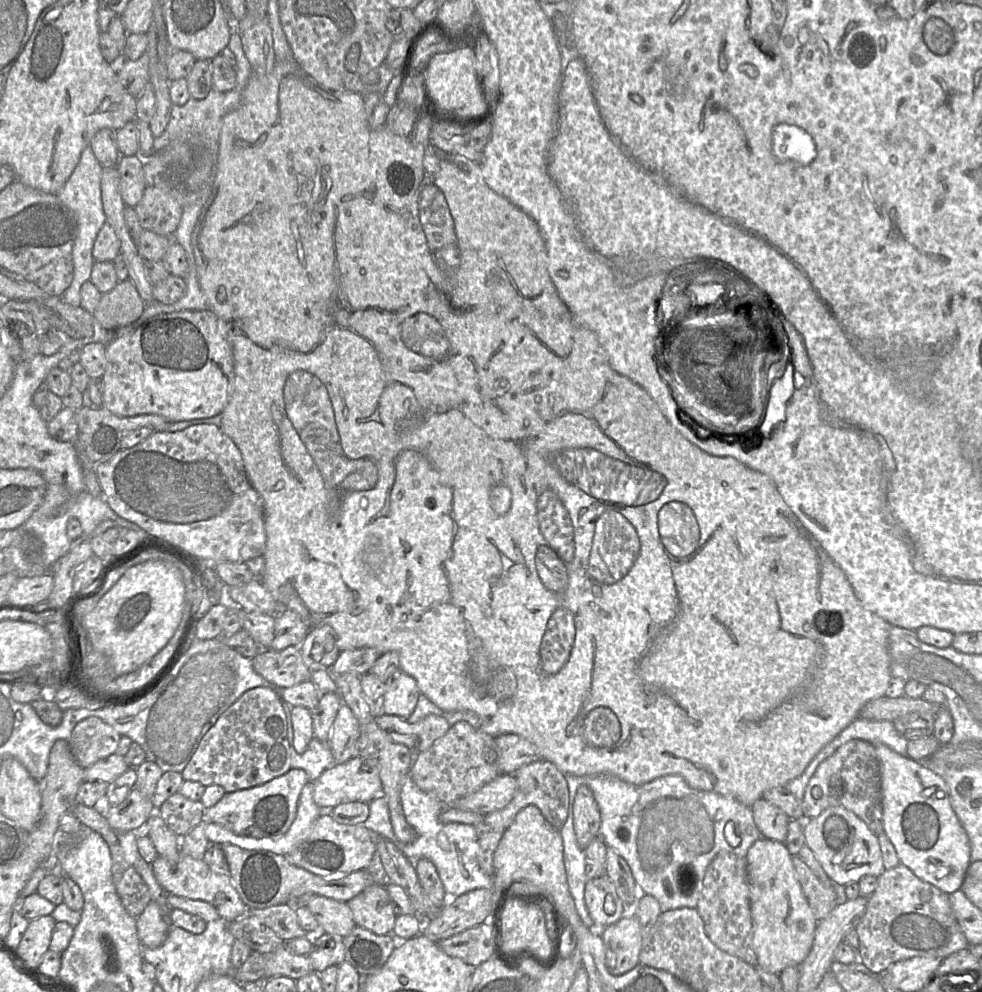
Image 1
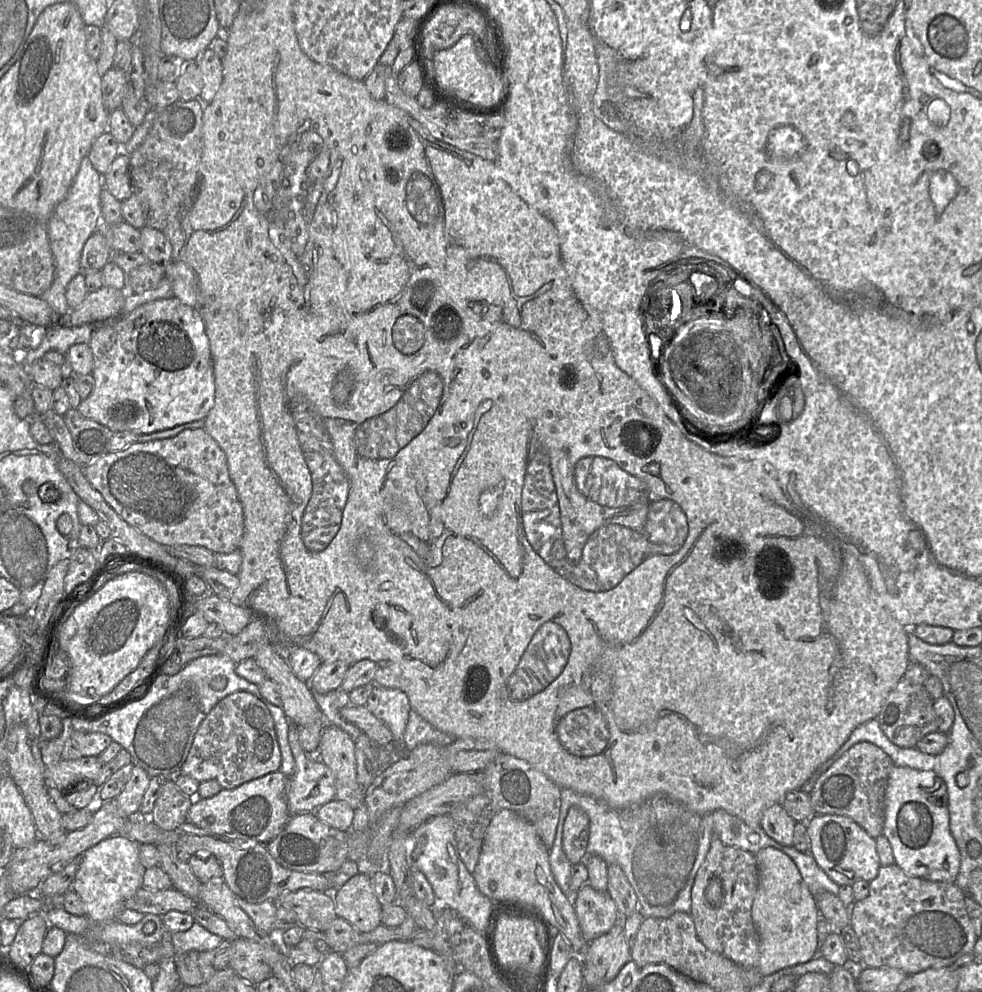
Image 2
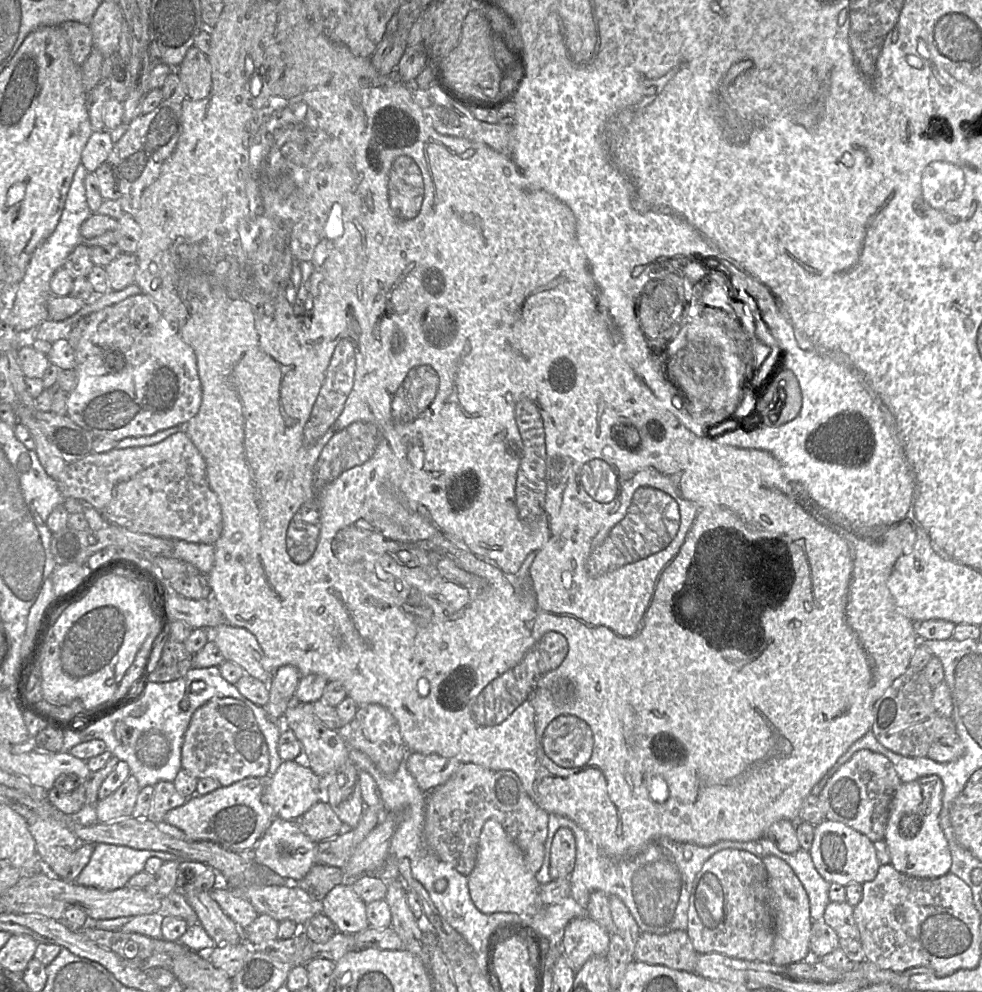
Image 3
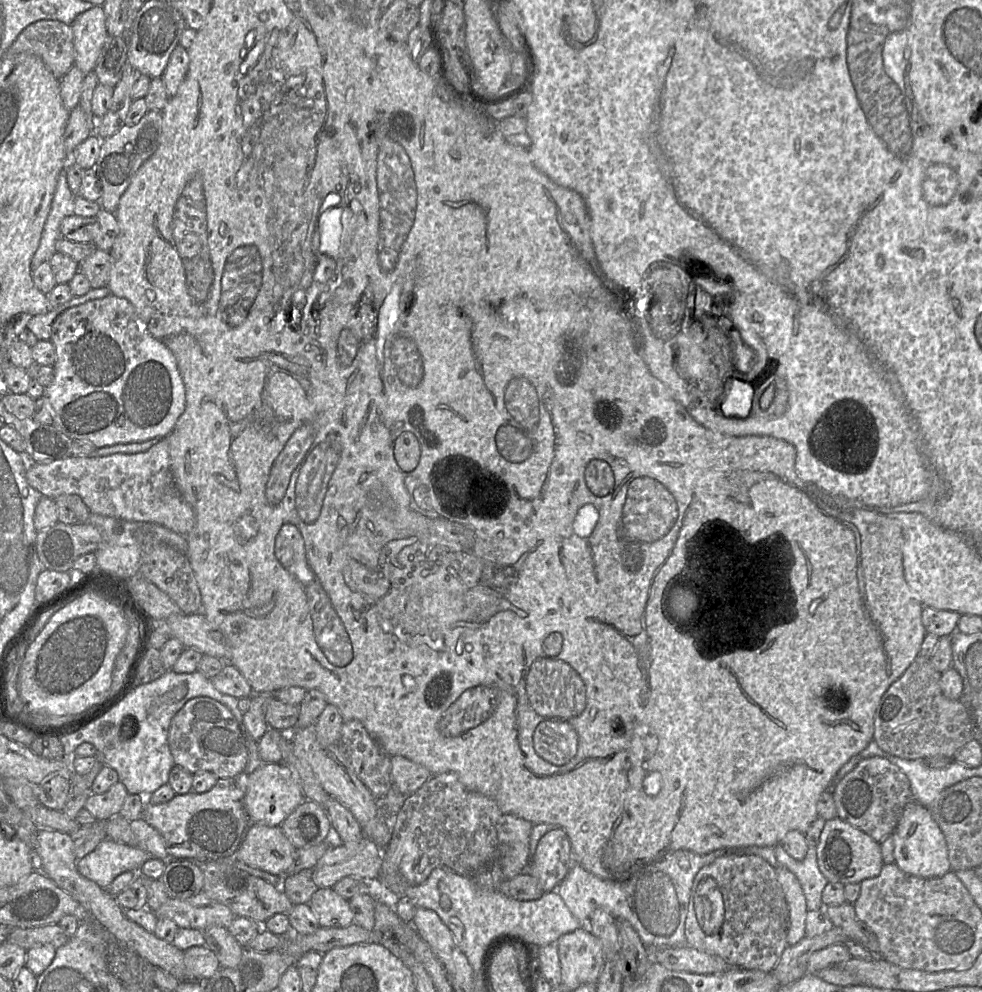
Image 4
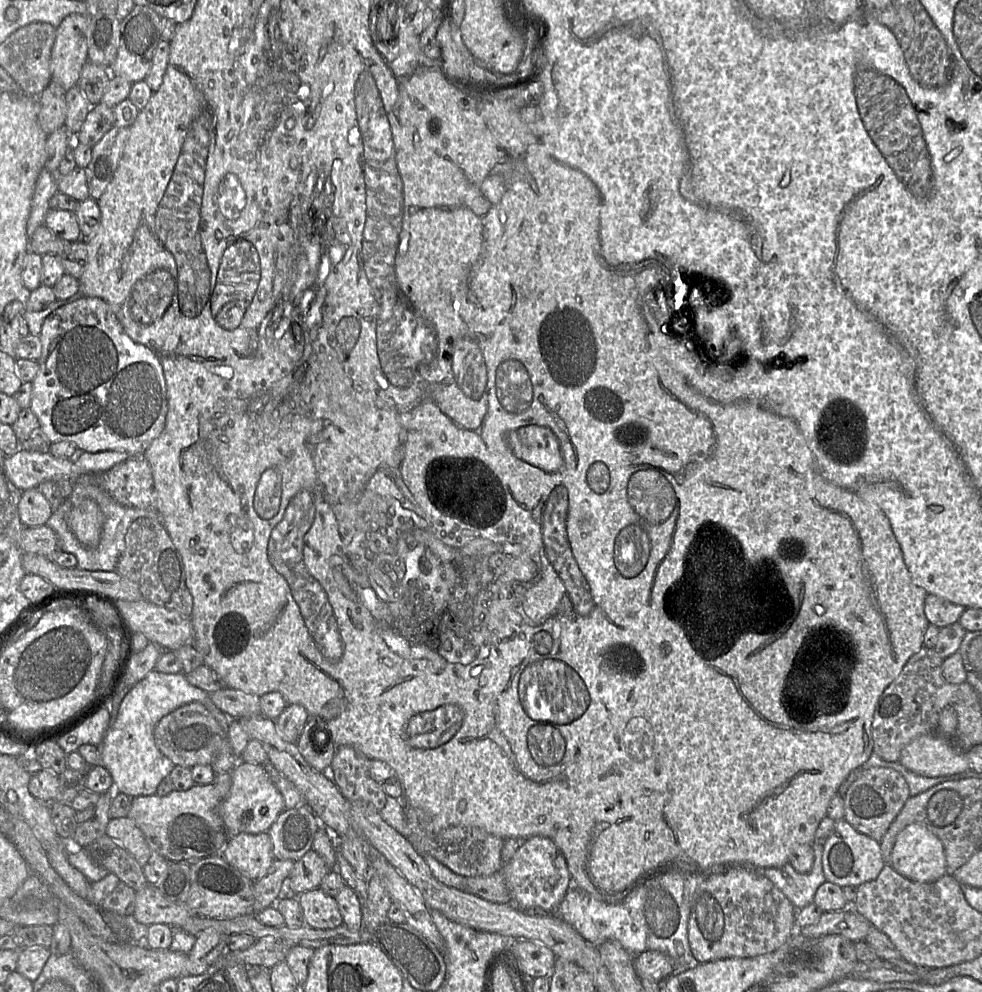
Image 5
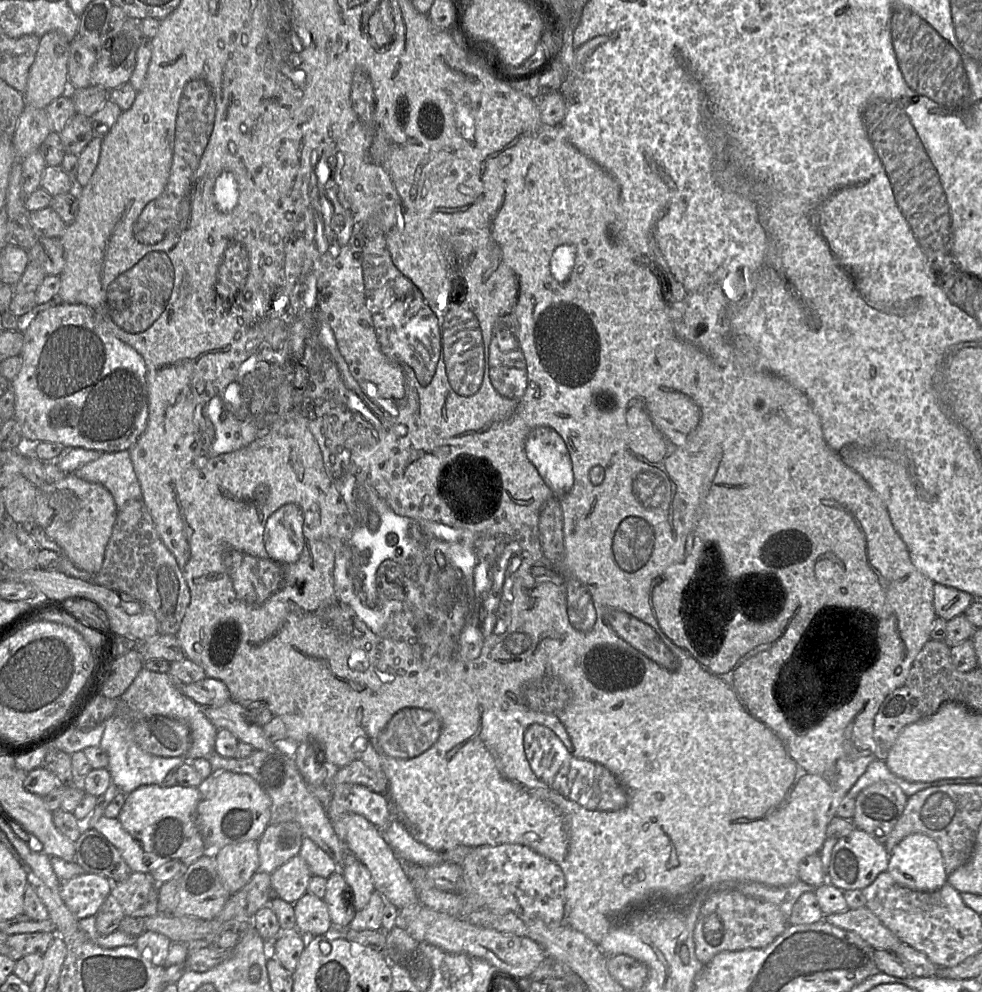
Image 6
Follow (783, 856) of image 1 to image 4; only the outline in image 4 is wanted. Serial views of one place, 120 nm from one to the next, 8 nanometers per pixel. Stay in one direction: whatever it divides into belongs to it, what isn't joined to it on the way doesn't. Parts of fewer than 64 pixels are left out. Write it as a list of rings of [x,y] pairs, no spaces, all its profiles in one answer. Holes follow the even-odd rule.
[[[779,865],[776,875],[780,882],[789,909],[789,926],[787,932],[787,944],[795,945],[806,935],[806,898],[797,877],[785,866]]]

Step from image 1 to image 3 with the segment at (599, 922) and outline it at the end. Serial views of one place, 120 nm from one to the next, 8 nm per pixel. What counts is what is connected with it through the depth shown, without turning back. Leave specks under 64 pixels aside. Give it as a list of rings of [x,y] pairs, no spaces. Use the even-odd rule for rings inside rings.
[[[588,915],[570,921],[561,932],[562,954],[576,973],[594,956],[606,956],[611,935]]]

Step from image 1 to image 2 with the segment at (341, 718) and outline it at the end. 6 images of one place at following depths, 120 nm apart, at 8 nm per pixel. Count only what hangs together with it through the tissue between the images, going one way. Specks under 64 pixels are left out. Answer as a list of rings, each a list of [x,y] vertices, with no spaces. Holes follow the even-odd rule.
[[[326,724],[318,751],[310,756],[320,759],[333,772],[335,800],[346,802],[354,810],[365,803],[365,791],[357,781],[355,739],[347,732]]]

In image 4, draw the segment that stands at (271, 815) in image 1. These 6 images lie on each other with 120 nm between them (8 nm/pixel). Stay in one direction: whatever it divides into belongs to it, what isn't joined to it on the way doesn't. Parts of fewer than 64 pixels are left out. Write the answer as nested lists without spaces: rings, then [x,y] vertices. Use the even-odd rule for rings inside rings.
[[[221,778],[207,792],[178,795],[162,804],[149,804],[142,818],[162,836],[172,860],[185,858],[191,862],[207,863],[224,857],[234,857],[248,828],[252,824],[243,805],[244,783],[238,779]]]

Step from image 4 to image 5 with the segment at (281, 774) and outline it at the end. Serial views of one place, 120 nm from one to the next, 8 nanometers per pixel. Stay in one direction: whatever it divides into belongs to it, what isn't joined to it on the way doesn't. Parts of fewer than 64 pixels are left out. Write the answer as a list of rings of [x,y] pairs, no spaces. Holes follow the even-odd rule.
[[[238,762],[230,777],[230,790],[220,806],[221,818],[230,835],[267,832],[285,808],[283,796],[270,780],[265,765]]]

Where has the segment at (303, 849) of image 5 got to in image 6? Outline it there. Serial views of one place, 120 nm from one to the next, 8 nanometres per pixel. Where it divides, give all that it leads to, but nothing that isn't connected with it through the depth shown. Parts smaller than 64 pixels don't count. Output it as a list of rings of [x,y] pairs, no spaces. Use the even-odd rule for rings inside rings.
[[[296,822],[269,824],[258,840],[258,872],[271,874],[298,855],[304,834]]]

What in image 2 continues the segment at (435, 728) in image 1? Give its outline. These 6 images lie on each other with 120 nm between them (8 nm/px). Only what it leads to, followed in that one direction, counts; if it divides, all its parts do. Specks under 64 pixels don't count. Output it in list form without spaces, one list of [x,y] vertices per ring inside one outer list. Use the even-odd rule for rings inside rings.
[[[348,705],[341,709],[340,716],[345,721],[354,724],[365,733],[373,742],[384,745],[394,741],[389,728],[366,707]]]

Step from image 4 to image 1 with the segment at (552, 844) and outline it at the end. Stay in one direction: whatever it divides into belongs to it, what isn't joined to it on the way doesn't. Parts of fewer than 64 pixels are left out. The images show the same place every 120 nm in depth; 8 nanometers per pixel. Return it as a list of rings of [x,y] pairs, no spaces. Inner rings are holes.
[[[585,785],[578,788],[573,805],[574,829],[577,842],[583,850],[599,834],[600,810],[593,792]]]

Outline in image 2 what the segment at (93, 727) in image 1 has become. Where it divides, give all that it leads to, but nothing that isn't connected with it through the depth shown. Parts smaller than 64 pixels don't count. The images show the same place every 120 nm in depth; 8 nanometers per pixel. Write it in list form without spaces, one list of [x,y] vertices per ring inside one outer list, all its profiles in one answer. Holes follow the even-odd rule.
[[[73,732],[64,744],[61,759],[76,760],[99,756],[112,742],[112,738],[103,733]]]

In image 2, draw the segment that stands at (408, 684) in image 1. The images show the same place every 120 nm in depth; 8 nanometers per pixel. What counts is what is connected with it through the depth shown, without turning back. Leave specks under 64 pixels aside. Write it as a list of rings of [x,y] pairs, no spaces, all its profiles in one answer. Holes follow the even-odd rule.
[[[375,686],[366,707],[389,728],[394,742],[401,743],[411,711],[408,696],[399,689]]]

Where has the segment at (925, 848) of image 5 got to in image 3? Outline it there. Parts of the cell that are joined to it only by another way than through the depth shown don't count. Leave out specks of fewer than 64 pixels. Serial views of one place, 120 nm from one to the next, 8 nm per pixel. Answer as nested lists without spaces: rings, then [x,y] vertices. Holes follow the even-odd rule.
[[[936,775],[902,782],[895,792],[885,840],[889,847],[891,864],[899,872],[919,878],[937,878],[950,872],[952,856],[940,826],[943,794],[943,783]]]

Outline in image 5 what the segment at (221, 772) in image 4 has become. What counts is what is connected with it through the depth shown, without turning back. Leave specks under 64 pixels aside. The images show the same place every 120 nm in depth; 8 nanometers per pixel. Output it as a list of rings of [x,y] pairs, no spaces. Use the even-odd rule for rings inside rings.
[[[199,702],[185,704],[160,719],[153,731],[160,752],[175,765],[193,768],[210,765],[223,748],[224,730],[207,708]]]

